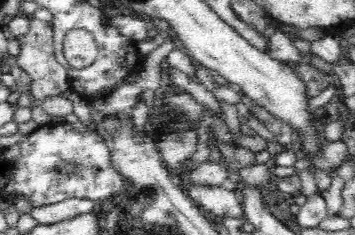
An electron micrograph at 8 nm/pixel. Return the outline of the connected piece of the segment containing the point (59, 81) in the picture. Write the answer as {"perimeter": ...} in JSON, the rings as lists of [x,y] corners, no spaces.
{"perimeter":[[[30,16],[29,30],[19,37],[20,52],[16,57],[16,64],[31,76],[31,98],[36,103],[47,96],[57,96],[61,92],[69,89],[69,76],[67,69],[63,67],[55,58],[53,46],[52,21],[39,20]]]}

